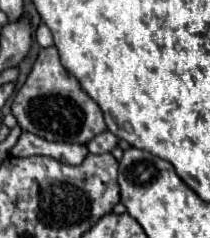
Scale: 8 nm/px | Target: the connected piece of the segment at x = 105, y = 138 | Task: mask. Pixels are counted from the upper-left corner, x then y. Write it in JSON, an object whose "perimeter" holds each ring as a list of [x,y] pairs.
{"perimeter":[[[109,130],[97,134],[95,138],[91,138],[87,142],[87,150],[91,154],[103,154],[103,152],[111,152],[117,146],[117,136],[113,136]]]}

